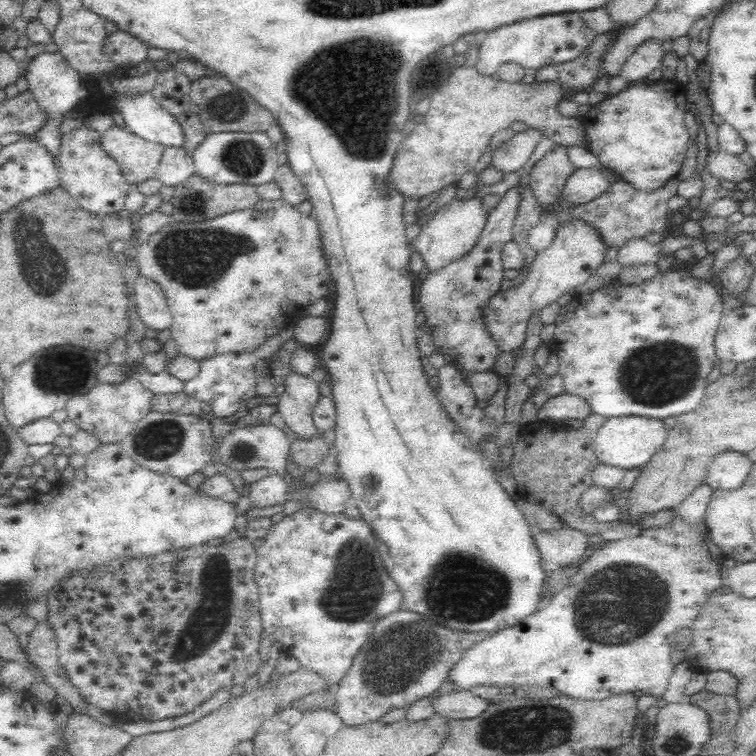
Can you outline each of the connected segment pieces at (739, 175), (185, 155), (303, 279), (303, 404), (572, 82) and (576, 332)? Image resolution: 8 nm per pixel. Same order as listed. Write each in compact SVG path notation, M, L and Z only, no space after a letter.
M708 148L706 164L710 174L718 179L729 180L733 183L740 182L740 180L750 181L750 170L746 164L742 163L738 155Z
M165 147L156 168L155 178L163 185L175 187L195 174L193 157L184 147Z
M281 198L278 200L262 200L246 210L232 211L224 213L222 216L202 222L176 222L161 228L158 232L144 237L137 250L137 259L142 277L148 277L155 280L163 288L166 295L168 306L173 318L170 325L170 334L172 340L176 342L177 352L194 360L201 361L212 356L228 354L229 352L253 352L262 343L266 342L270 336L278 334L286 325L301 315L302 310L310 302L324 298L325 292L331 282L329 272L327 272L326 261L321 253L319 246L320 237L316 219L310 216L302 216L295 206L285 203Z
M291 370L284 379L284 393L277 404L286 426L299 438L310 439L318 435L313 425L312 409L321 396L318 384L309 375Z
M616 32L596 35L584 55L575 60L534 71L534 81L560 79L564 83L564 91L566 91L568 97L577 92L588 91L595 80L598 79L600 60L602 60L609 45L612 44L614 34Z
M682 265L660 270L650 280L641 283L624 283L613 278L608 284L600 286L594 292L573 292L572 300L564 306L560 306L560 312L556 316L555 333L553 335L554 352L559 358L559 375L565 384L565 392L584 397L586 402L592 405L592 412L604 417L625 417L625 416L646 416L650 418L668 418L668 416L678 416L694 410L702 400L708 376L714 370L714 360L716 360L716 347L714 336L721 321L723 313L723 302L720 290L715 282L708 282L705 277L698 278L690 270L686 270Z

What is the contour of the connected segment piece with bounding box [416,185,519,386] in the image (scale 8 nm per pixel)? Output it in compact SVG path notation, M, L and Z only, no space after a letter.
M516 185L501 196L501 200L490 211L486 226L472 250L458 257L458 260L452 260L444 268L440 267L429 271L426 278L421 280L420 295L416 302L420 312L420 323L426 324L427 334L434 343L435 351L439 352L444 358L448 358L448 364L454 364L453 368L457 370L457 373L465 382L468 382L467 386L470 383L470 376L480 374L480 372L493 372L500 356L503 355L500 343L492 333L484 312L487 310L492 296L496 296L502 290L502 286L500 286L502 280L504 280L502 253L506 244L513 241L512 231L518 201L519 194Z

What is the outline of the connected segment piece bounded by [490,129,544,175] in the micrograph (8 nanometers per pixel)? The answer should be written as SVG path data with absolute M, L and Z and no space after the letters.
M535 129L517 133L510 140L492 150L490 165L504 175L520 170L542 137L544 135Z

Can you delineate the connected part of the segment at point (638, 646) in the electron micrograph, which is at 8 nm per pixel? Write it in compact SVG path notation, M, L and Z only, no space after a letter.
M678 509L673 510L672 518L666 524L656 526L648 526L643 528L638 536L630 536L620 540L605 541L600 548L597 548L594 553L580 564L578 572L570 579L570 584L565 586L560 592L552 596L550 600L543 600L542 606L532 612L530 616L524 617L512 626L501 628L489 634L490 638L481 640L478 644L474 644L469 649L466 649L461 656L461 659L453 666L448 677L460 688L469 689L474 685L490 685L490 686L508 686L521 687L526 685L538 687L552 687L558 694L570 695L584 700L604 700L620 693L648 693L662 695L667 689L668 680L672 675L674 665L670 660L670 653L675 645L672 643L672 638L682 629L688 629L692 621L699 616L704 605L708 603L713 592L720 587L725 586L726 567L722 566L716 559L710 556L711 546L714 544L712 532L709 530L707 520L700 518L700 524L691 524L684 519Z

